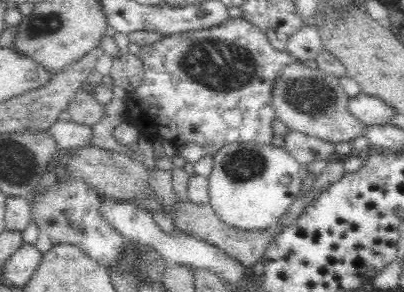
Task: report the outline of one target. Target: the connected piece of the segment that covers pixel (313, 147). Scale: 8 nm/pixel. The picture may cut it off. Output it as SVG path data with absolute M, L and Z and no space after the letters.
M290 131L284 138L285 150L302 166L314 160L330 160L336 156L336 145L320 140L320 138L306 136L300 132Z

